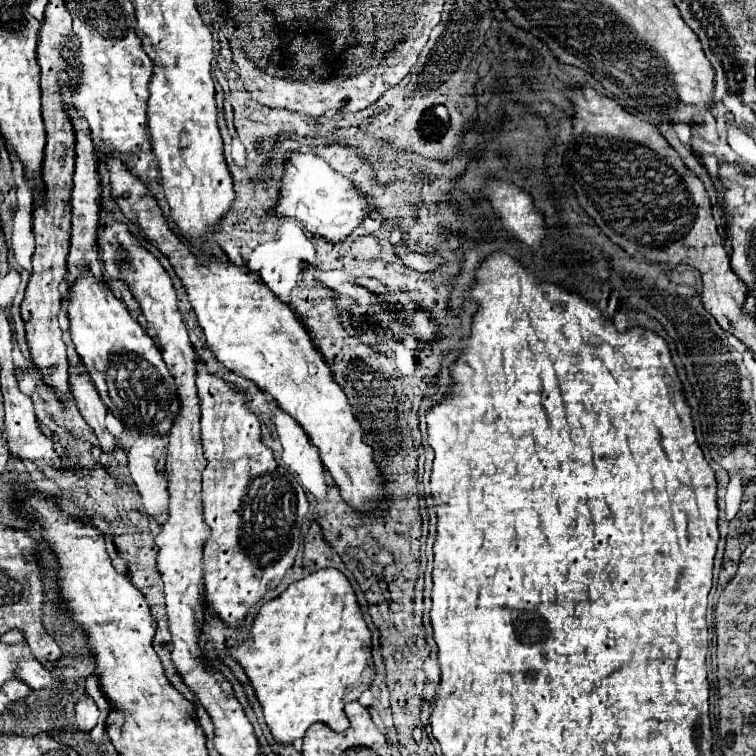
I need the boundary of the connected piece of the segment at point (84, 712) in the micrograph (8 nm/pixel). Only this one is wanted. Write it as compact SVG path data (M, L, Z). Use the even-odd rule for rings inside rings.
M82 694L76 704L76 722L78 722L80 730L90 732L96 726L96 720L98 720L98 708L96 708L94 700L88 694Z

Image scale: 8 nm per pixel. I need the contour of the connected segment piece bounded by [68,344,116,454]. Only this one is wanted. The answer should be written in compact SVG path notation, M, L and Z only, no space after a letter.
M68 344L68 360L70 360L70 390L76 400L78 412L82 418L88 422L88 426L94 430L94 434L100 440L100 446L104 452L112 452L116 448L116 438L106 430L104 418L106 418L106 408L102 400L98 398L98 392L86 374L86 370L80 366L80 358L74 352L74 348Z

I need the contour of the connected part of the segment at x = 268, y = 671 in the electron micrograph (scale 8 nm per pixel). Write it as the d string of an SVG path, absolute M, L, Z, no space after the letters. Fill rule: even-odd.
M324 568L290 584L280 596L266 602L254 618L250 638L240 646L232 646L228 654L244 668L274 740L288 746L302 740L304 732L316 722L322 722L336 732L344 732L348 728L350 722L344 716L344 704L358 700L374 680L370 650L372 634L362 618L362 610L350 582L340 570Z

